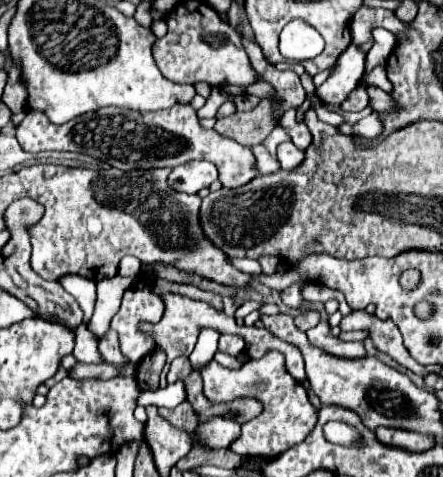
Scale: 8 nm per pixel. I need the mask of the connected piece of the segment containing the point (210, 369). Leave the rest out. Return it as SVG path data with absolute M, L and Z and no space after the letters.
M270 352L260 360L248 360L238 370L224 368L216 360L212 360L204 368L202 378L204 378L204 394L212 404L226 404L236 398L256 398L262 402L264 410L260 412L260 416L246 422L240 438L234 440L234 444L230 444L230 450L244 458L272 460L280 456L294 444L302 442L318 420L316 408L310 404L306 390L286 372L284 356L280 354Z

